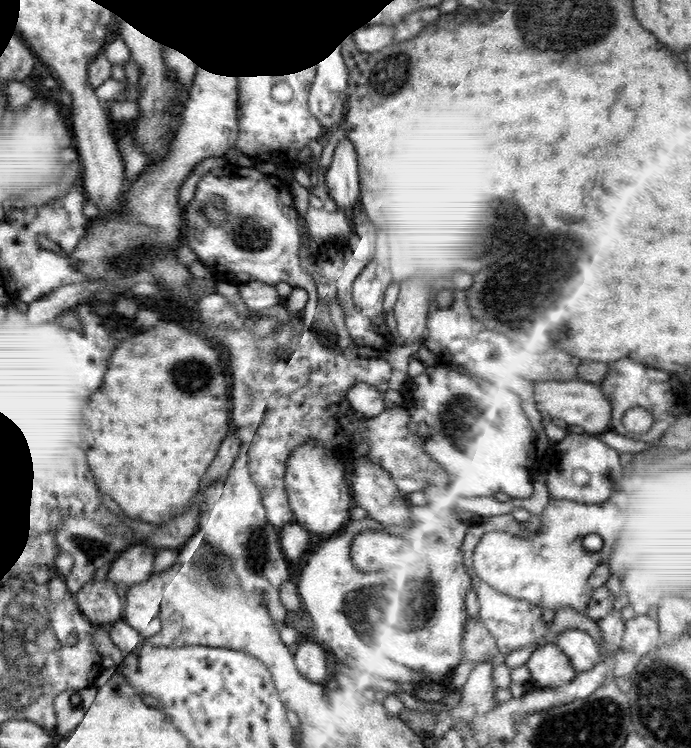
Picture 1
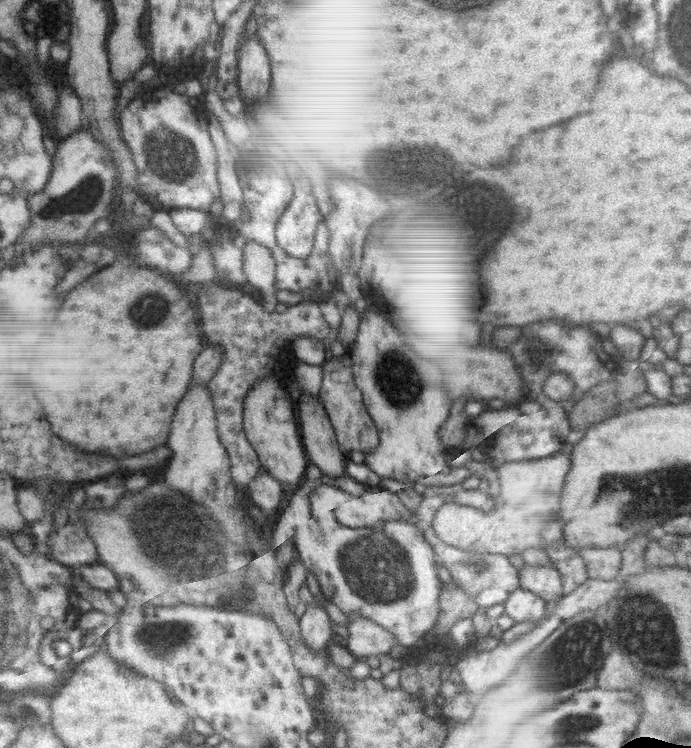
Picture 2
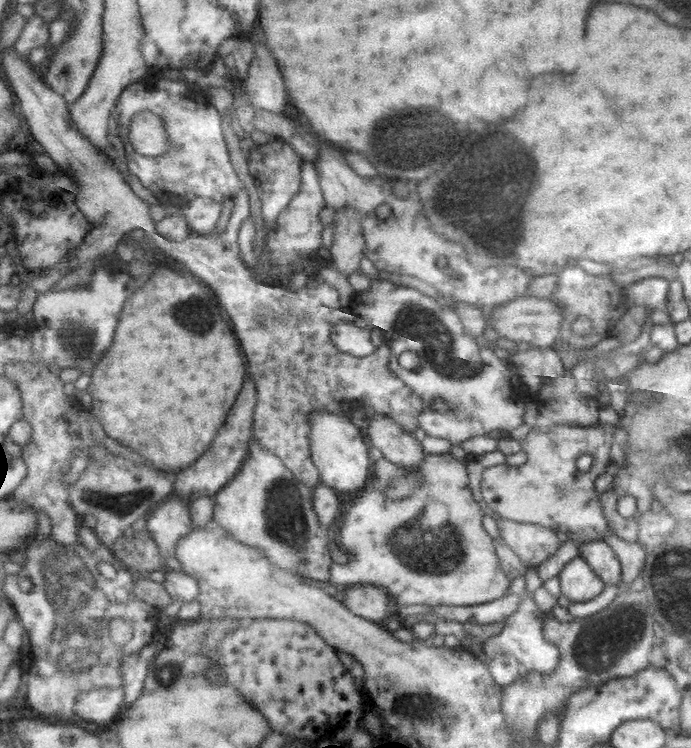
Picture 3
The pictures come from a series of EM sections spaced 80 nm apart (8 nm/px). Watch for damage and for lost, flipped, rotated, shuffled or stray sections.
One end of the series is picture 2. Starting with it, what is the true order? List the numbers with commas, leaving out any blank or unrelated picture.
2, 1, 3

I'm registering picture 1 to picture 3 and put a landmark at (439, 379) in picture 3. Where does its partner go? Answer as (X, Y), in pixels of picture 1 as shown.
(452, 451)

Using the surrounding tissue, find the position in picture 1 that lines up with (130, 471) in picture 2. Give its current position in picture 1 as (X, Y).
(161, 539)

